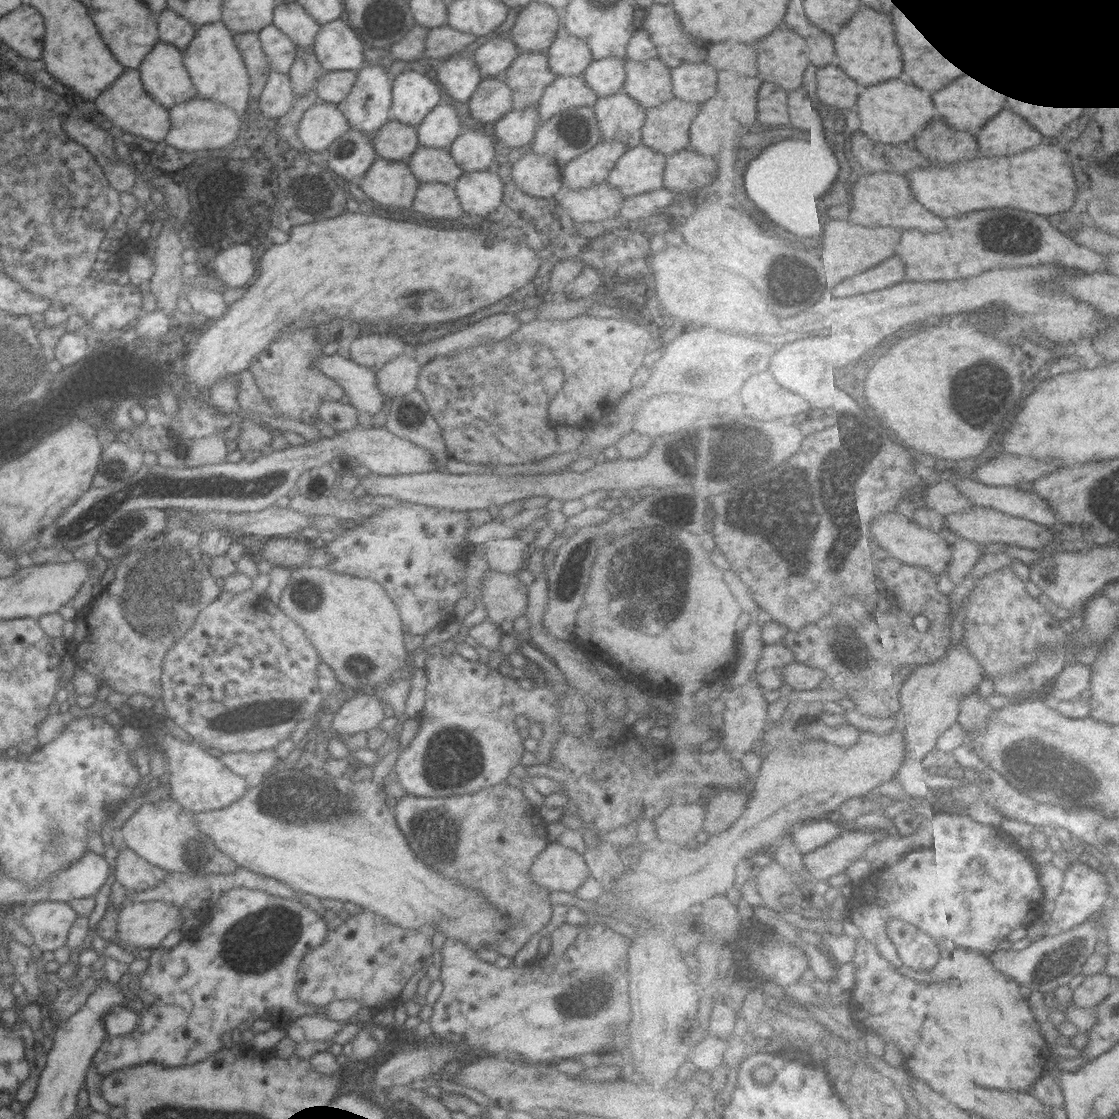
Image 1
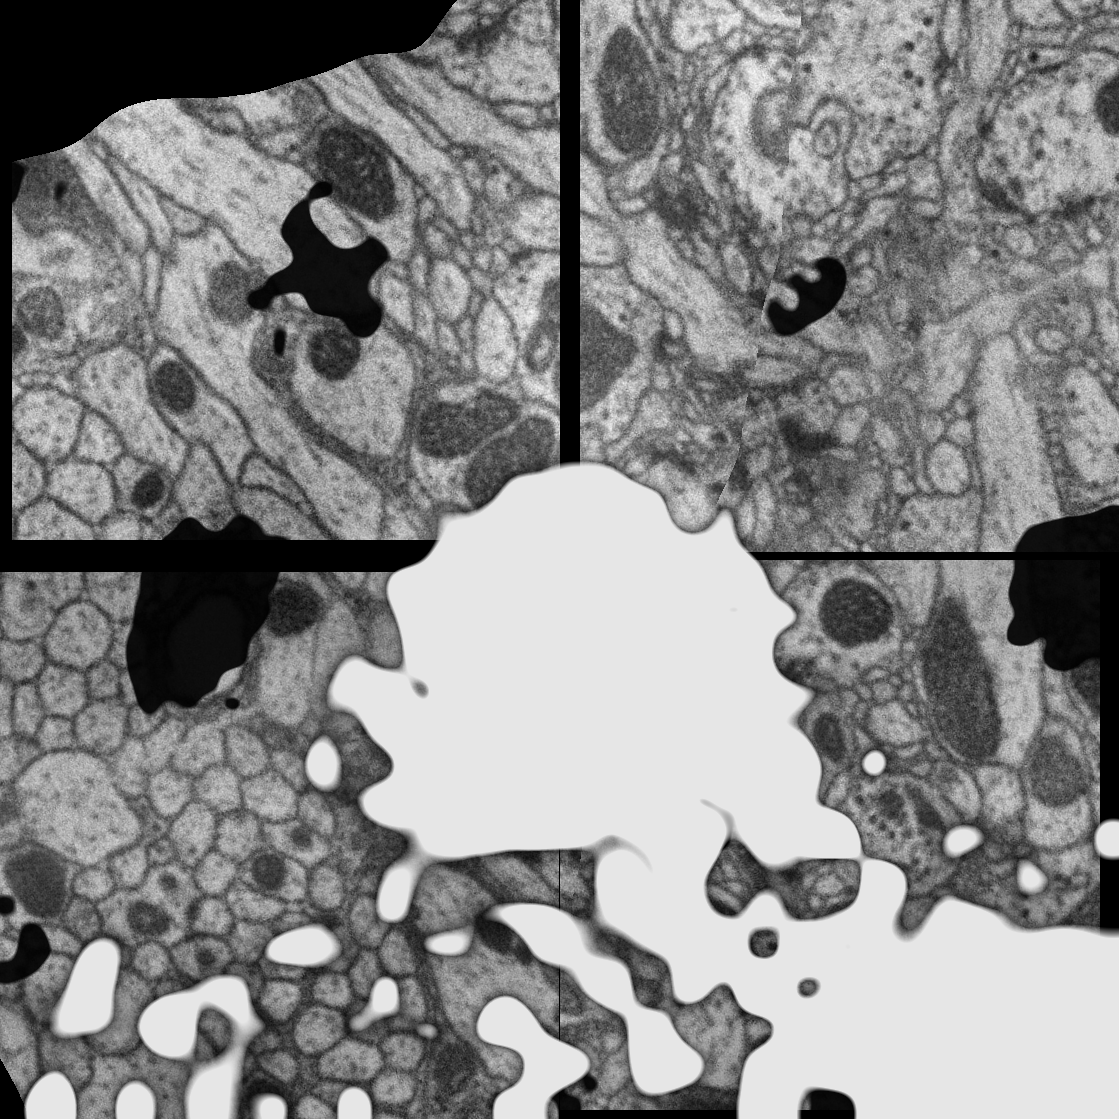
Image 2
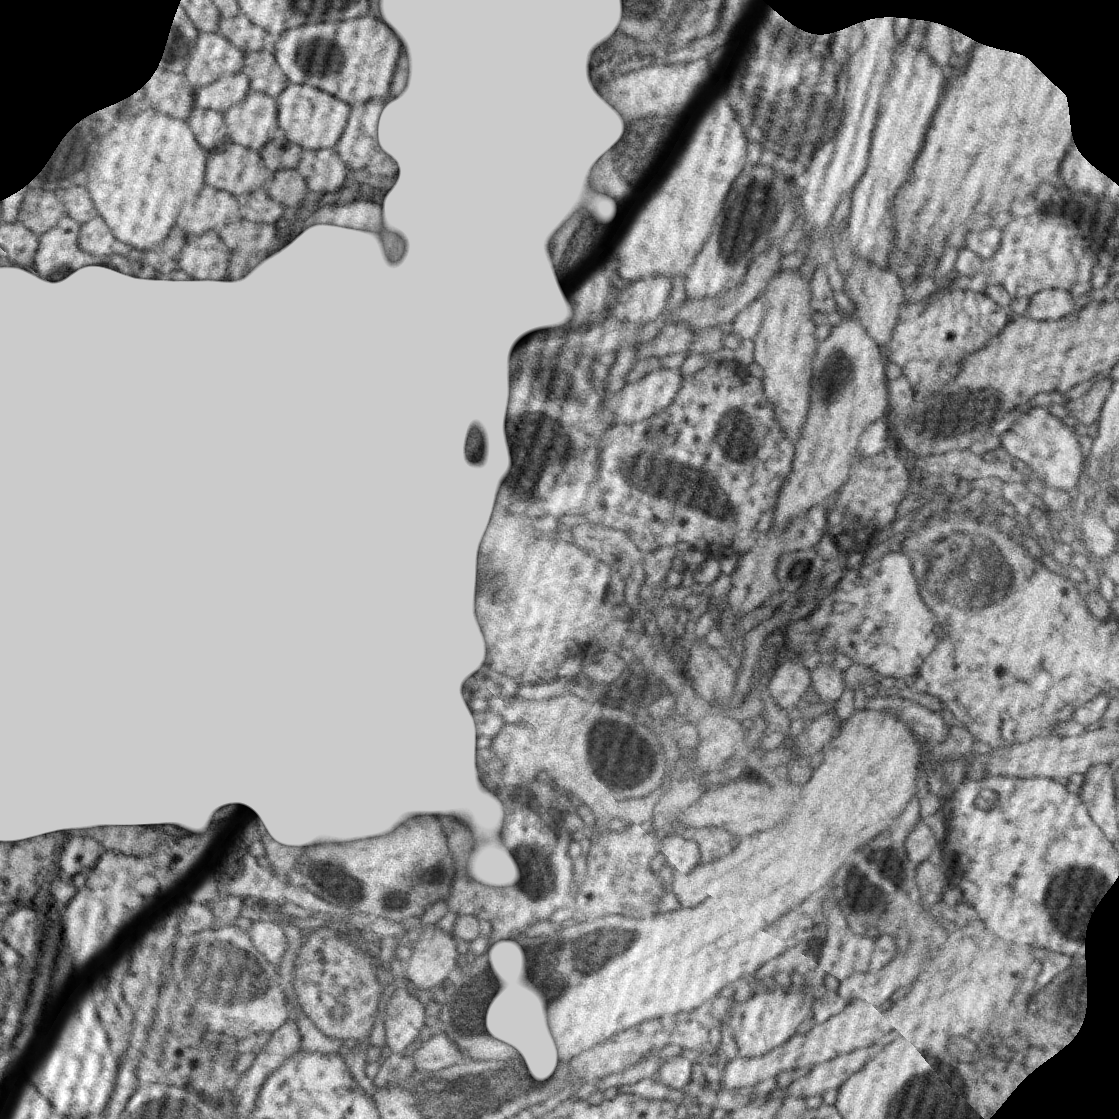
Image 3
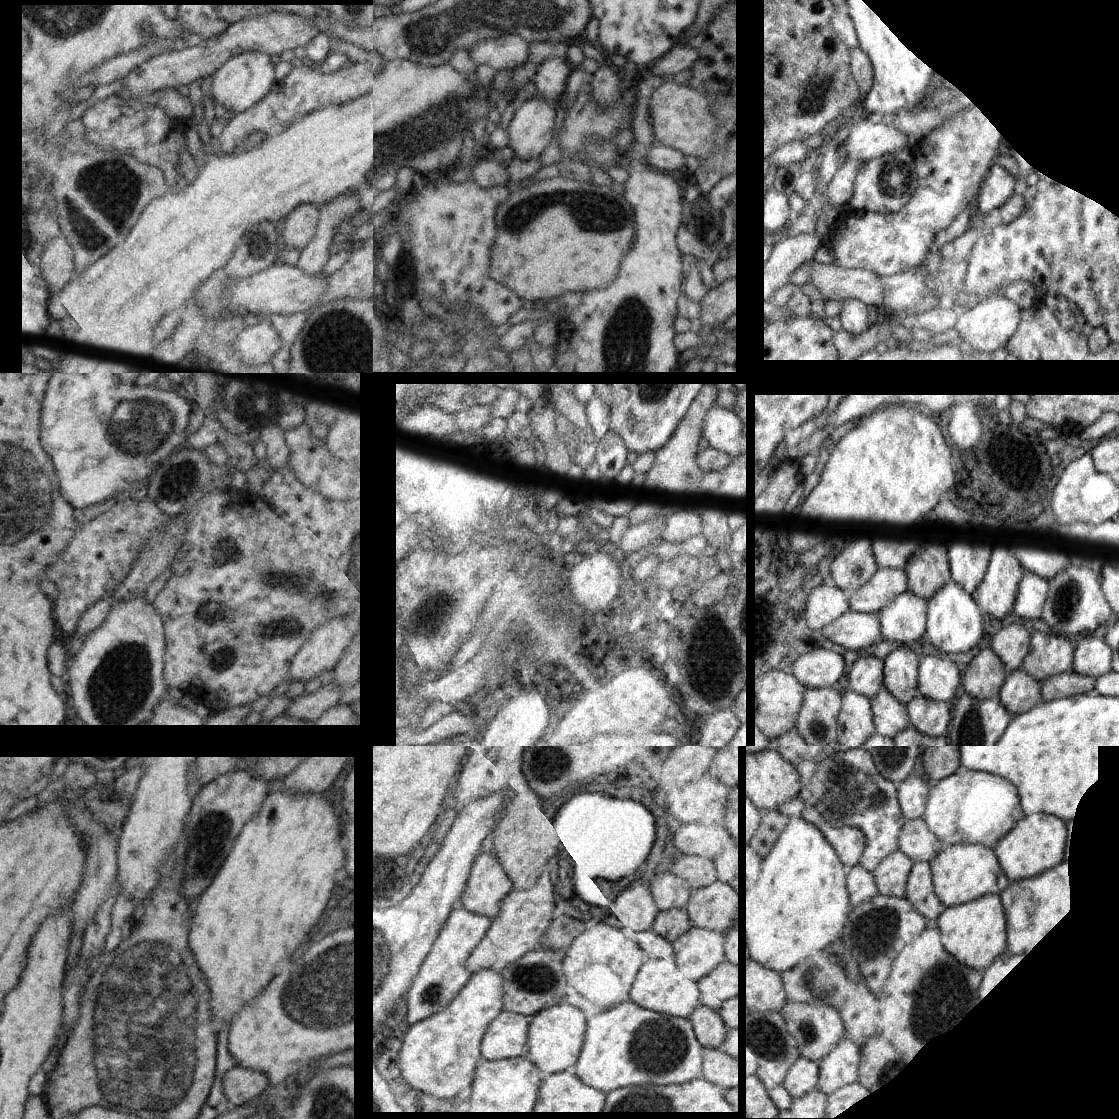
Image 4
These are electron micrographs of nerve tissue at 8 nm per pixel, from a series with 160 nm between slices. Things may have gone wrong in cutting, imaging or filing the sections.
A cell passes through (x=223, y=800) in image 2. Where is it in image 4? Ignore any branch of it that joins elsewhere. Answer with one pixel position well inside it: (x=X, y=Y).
(x=732, y=764)

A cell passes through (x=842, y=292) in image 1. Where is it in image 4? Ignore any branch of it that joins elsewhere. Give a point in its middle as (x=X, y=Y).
(x=485, y=887)

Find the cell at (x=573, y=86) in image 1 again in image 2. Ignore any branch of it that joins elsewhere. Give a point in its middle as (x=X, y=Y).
(x=245, y=903)

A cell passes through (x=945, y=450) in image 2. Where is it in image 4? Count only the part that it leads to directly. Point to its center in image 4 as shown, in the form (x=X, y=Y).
(x=300, y=224)

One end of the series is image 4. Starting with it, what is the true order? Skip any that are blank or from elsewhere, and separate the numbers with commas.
4, 3, 2, 1

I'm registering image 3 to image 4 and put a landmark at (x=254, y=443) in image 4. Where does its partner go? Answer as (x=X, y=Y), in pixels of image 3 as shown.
(x=680, y=586)

